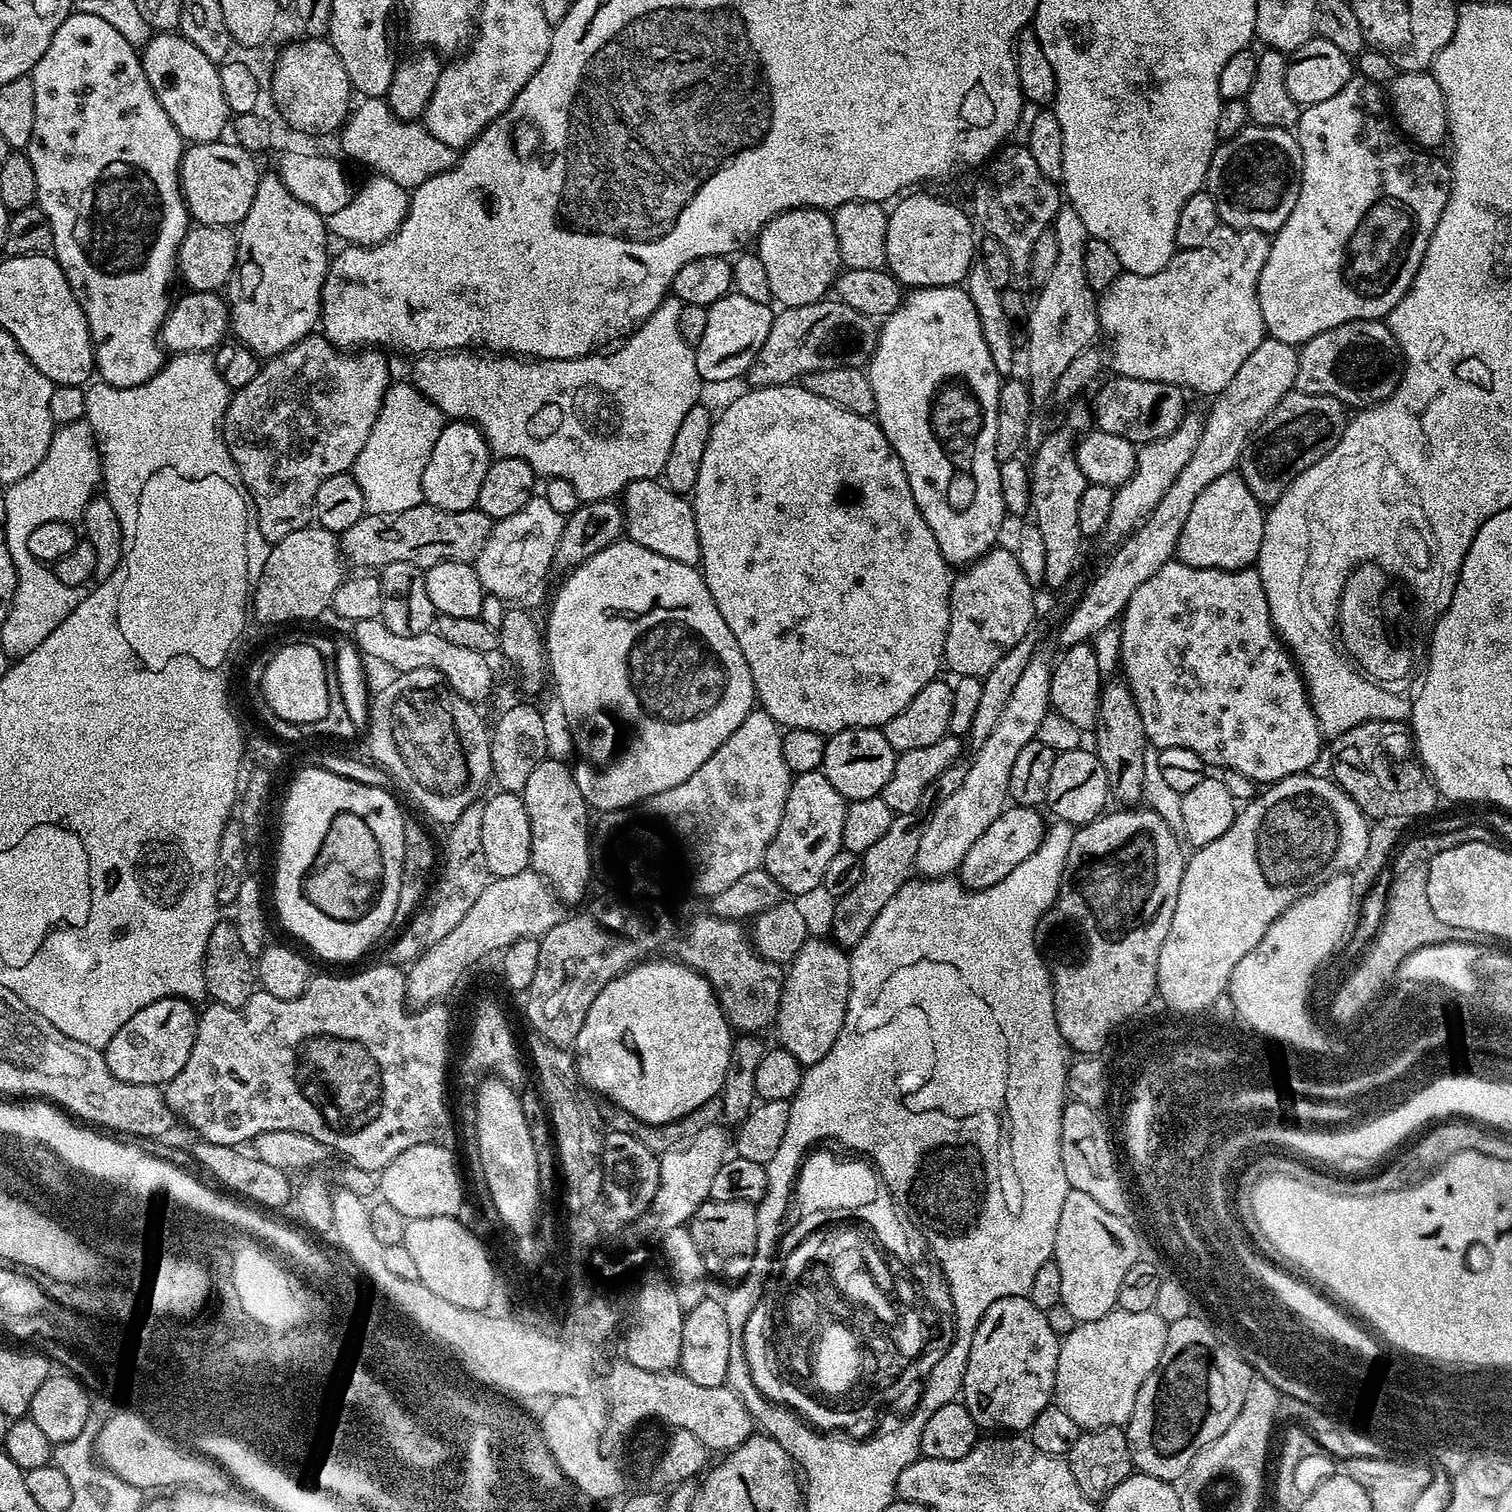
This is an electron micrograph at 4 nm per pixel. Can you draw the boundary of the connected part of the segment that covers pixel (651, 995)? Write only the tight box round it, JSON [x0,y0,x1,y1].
[574,958,734,1126]

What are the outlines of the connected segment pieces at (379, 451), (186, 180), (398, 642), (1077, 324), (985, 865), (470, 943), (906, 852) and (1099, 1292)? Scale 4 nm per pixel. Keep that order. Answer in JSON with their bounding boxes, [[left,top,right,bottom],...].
[[350,383,445,514],[180,139,262,228],[350,618,492,702],[1028,204,1099,405],[958,806,1046,892],[406,871,562,1006],[830,811,922,950],[1052,1190,1142,1322]]

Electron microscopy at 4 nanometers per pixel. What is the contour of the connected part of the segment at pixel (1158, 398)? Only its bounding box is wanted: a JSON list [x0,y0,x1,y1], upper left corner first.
[1095,376,1185,446]

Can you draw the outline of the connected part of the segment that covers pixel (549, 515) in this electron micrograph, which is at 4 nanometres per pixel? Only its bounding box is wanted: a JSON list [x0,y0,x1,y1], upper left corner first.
[474,494,565,602]

